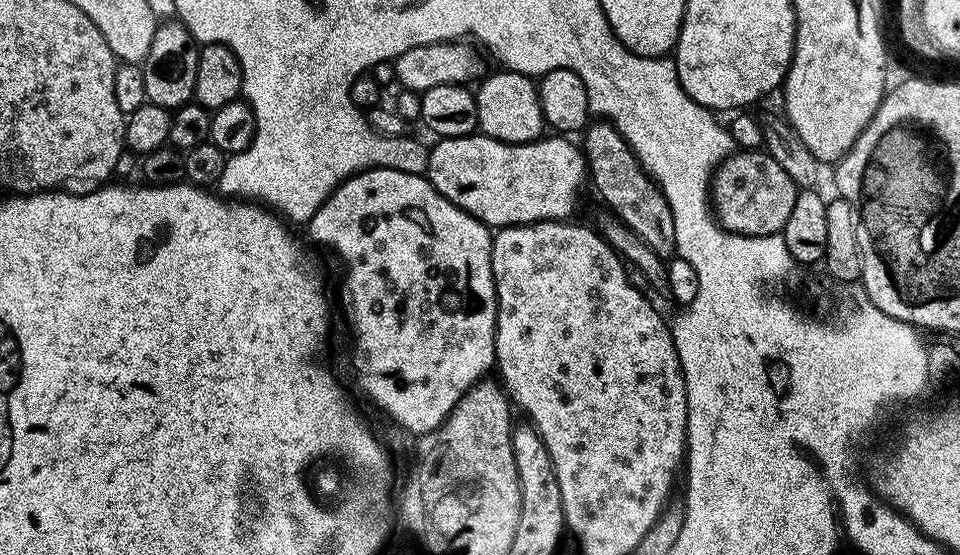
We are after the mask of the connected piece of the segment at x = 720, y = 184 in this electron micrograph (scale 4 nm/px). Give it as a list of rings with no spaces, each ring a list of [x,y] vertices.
[[[736,150],[716,167],[710,203],[716,219],[727,232],[743,236],[778,236],[790,219],[797,191],[794,178],[774,162],[769,152]]]

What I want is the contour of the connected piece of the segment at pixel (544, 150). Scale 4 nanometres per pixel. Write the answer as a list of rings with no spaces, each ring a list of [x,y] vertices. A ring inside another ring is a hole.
[[[473,134],[469,137],[467,136],[449,136],[447,138],[440,138],[435,141],[436,145],[431,145],[429,154],[428,154],[428,171],[426,173],[428,180],[432,185],[438,190],[438,194],[442,194],[449,200],[450,202],[454,202],[454,206],[458,206],[464,212],[469,212],[469,214],[474,217],[475,220],[480,220],[482,223],[488,225],[489,229],[492,230],[499,230],[501,228],[513,228],[516,224],[537,224],[538,222],[542,222],[543,220],[563,220],[567,221],[569,218],[575,217],[572,216],[576,212],[576,207],[580,204],[580,191],[583,190],[584,184],[586,188],[586,181],[589,179],[590,171],[588,168],[588,159],[584,156],[583,147],[579,143],[571,144],[571,139],[565,138],[563,135],[560,134],[548,134],[545,135],[543,138],[538,140],[532,140],[529,144],[507,144],[506,142],[502,142],[501,140],[495,140],[494,138],[490,138],[489,136],[484,136],[481,138],[479,135]]]

